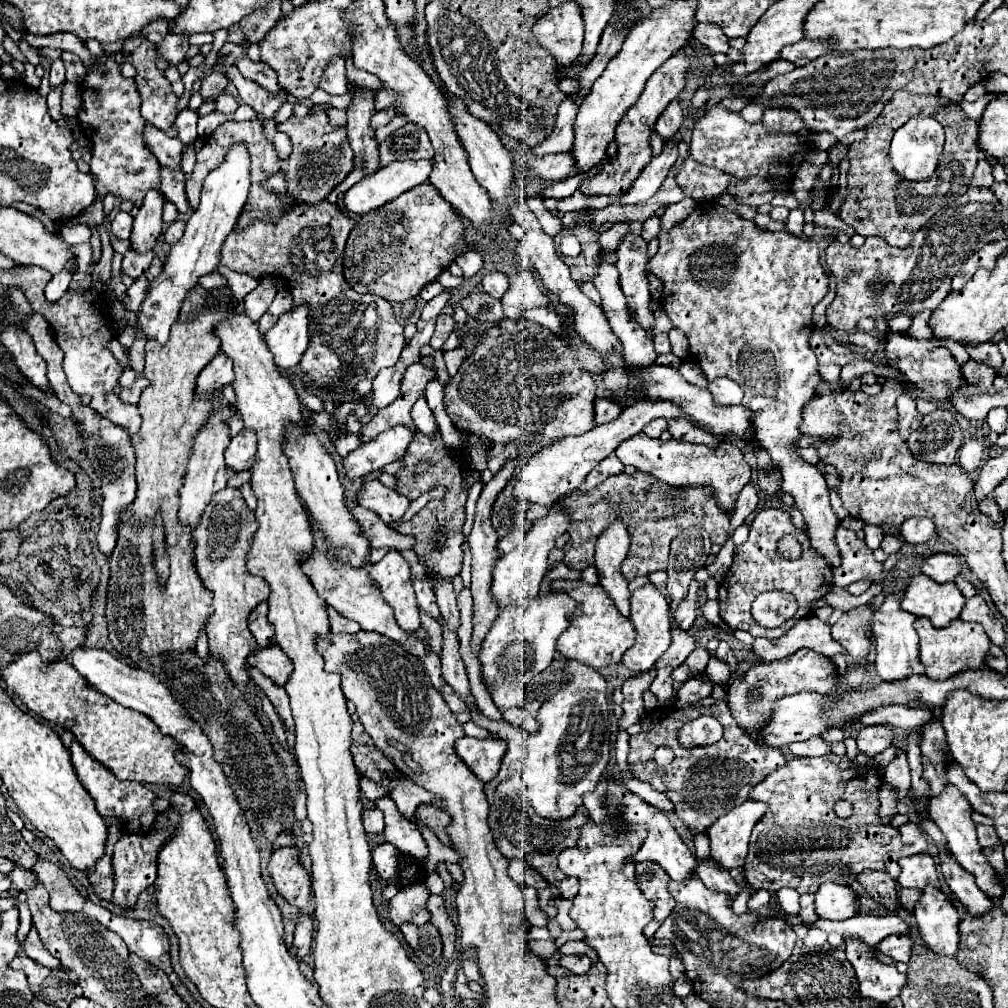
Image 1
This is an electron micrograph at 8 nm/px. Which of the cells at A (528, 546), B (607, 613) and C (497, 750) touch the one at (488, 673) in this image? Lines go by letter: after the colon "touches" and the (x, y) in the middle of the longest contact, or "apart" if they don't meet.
A: touches (518, 604)
B: touches (567, 616)
C: apart

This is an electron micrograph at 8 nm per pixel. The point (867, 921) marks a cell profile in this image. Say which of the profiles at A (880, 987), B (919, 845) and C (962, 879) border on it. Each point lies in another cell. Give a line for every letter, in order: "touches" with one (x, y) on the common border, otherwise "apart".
A: touches (860, 939)
B: apart
C: apart

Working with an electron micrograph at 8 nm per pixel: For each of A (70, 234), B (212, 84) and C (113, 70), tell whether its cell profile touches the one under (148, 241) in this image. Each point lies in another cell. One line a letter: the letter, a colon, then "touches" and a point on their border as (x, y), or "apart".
A: apart
B: apart
C: touches (146, 195)

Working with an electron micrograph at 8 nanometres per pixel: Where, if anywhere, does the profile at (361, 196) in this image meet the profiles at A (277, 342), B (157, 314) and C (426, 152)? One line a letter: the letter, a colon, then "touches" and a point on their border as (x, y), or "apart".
A: apart
B: apart
C: touches (406, 160)

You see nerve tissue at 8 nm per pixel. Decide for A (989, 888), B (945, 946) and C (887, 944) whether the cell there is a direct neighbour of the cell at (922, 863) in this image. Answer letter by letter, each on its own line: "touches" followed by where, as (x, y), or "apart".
A: apart
B: touches (932, 884)
C: apart

